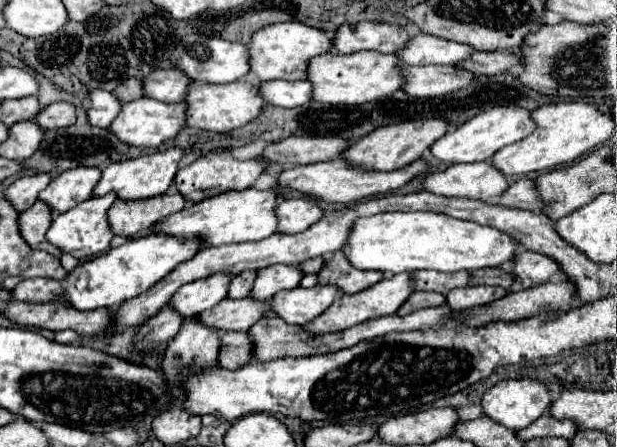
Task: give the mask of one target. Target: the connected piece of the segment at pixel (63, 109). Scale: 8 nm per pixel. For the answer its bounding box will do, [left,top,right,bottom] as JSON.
[34,102,76,130]

